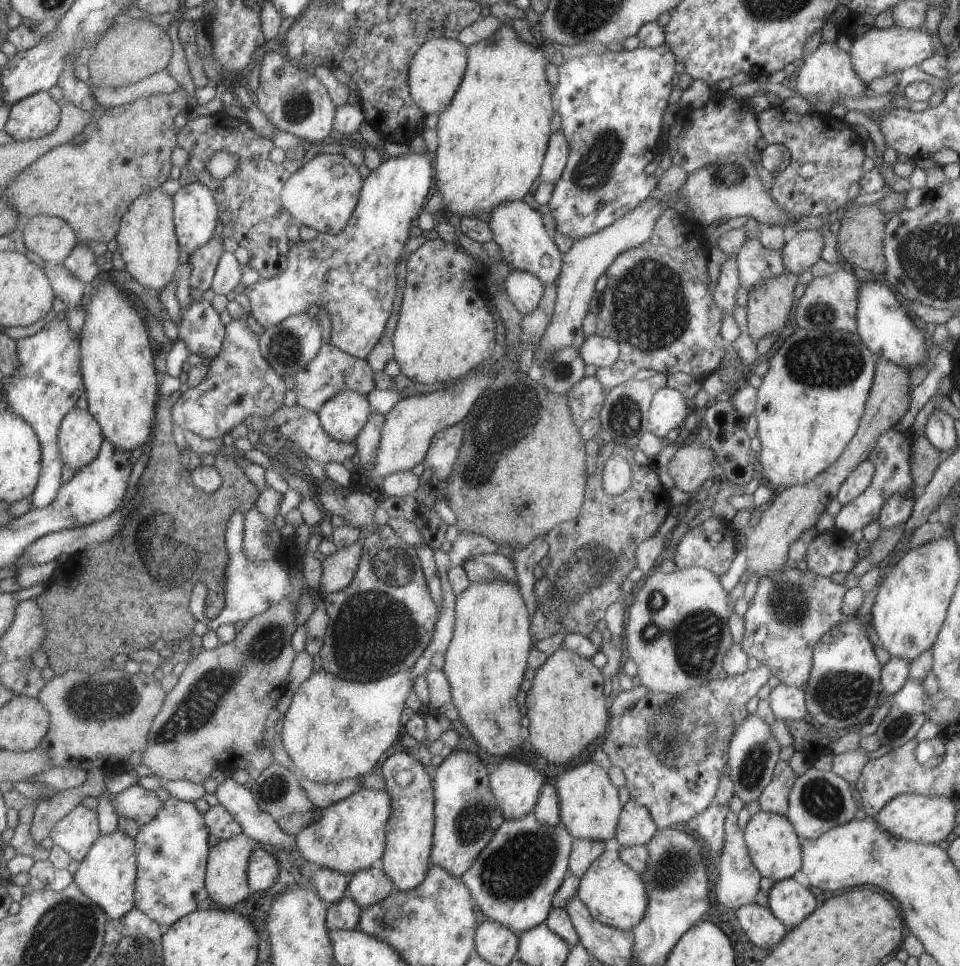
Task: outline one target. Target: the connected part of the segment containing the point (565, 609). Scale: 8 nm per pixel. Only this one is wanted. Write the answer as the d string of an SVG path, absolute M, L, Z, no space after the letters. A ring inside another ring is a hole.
M614 441L601 443L597 457L596 471L587 478L585 499L580 514L572 520L557 524L544 536L549 544L548 556L551 562L544 566L547 571L542 579L535 582L535 596L537 598L537 611L531 618L531 635L535 642L555 635L558 632L580 633L588 635L596 628L599 620L605 618L606 609L618 600L624 598L622 582L628 579L630 570L637 566L635 552L637 546L656 534L658 527L670 514L671 506L669 493L661 488L658 473L652 466L638 465L633 457L634 449L626 445L616 444ZM613 454L622 455L632 466L632 486L618 496L610 496L603 489L603 468L606 461ZM560 534L564 534L564 541L560 541Z

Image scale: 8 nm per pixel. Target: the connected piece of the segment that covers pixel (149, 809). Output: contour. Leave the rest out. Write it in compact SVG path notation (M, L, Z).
M133 785L115 797L114 806L118 816L131 818L142 826L148 824L163 806L155 791L142 785Z

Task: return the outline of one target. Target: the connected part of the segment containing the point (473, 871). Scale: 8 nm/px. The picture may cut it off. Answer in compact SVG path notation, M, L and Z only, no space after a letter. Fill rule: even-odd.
M529 812L522 818L506 819L461 879L471 892L474 903L480 906L479 908L488 919L499 922L516 934L521 934L545 922L552 932L558 933L566 939L566 942L569 942L570 947L573 947L579 942L579 936L567 908L553 908L554 893L560 888L569 872L569 856L573 839L562 822L557 825L542 824L533 812Z

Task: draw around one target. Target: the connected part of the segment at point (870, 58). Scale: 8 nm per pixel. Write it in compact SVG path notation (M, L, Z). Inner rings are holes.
M894 24L887 29L868 29L861 37L857 37L849 52L856 74L867 85L874 78L902 71L910 66L919 65L936 52L934 38L926 26L917 29L907 29Z

